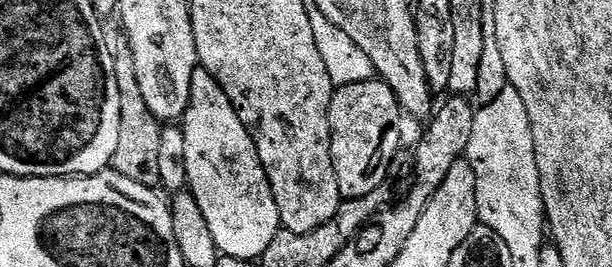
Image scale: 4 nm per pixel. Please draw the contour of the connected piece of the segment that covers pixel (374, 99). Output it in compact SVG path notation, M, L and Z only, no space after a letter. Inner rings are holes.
M374 77L355 85L343 85L334 90L329 110L331 157L335 165L335 177L339 181L339 193L342 200L367 197L367 193L379 189L382 183L388 180L391 161L395 153L403 147L401 119L403 120L401 103L395 97L393 90L386 83L381 82L380 78Z

